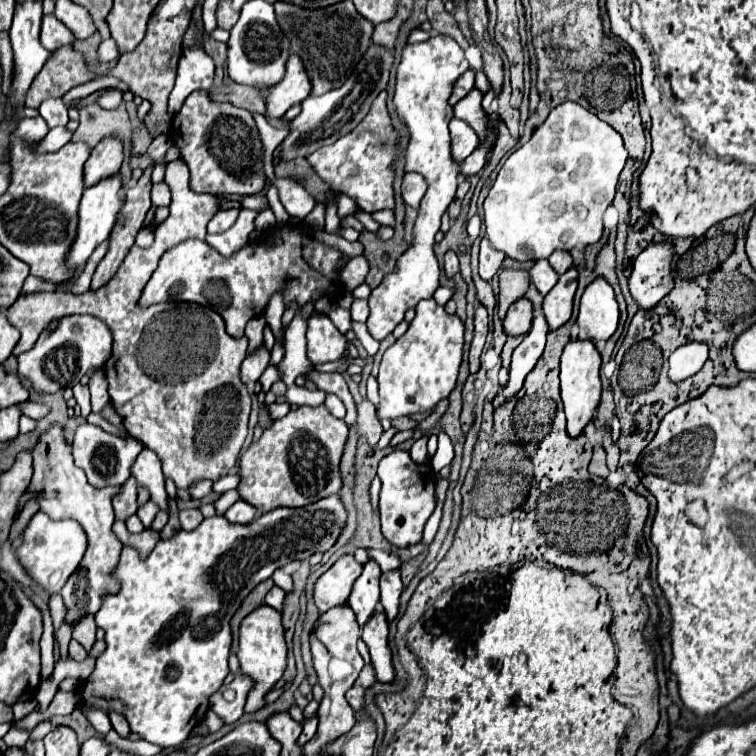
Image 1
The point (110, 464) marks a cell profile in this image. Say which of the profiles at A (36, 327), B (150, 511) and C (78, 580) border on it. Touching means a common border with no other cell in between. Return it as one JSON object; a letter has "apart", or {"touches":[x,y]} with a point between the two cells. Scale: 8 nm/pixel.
{"A":{"touches":[139,441]},"B":"apart","C":{"touches":[86,475]}}

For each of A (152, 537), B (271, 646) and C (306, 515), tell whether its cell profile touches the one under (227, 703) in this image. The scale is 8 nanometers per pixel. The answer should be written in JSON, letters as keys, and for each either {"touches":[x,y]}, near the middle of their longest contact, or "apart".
{"A":"apart","B":{"touches":[249,690]},"C":{"touches":[211,694]}}

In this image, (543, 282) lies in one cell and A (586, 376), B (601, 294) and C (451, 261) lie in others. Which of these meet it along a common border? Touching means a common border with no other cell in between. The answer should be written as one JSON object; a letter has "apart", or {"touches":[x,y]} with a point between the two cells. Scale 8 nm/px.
{"A":"apart","B":"apart","C":"apart"}

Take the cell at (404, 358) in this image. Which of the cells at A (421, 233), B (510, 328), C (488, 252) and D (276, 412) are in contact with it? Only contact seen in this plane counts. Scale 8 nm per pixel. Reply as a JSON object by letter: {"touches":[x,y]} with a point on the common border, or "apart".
{"A":{"touches":[422,300]},"B":"apart","C":"apart","D":"apart"}

